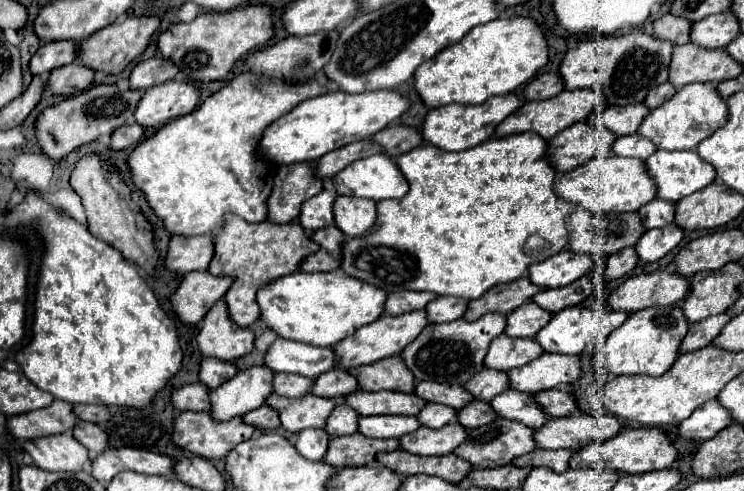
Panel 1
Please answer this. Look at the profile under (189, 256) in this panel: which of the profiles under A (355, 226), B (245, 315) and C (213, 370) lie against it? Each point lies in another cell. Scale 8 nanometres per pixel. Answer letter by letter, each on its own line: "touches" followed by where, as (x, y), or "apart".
A: apart
B: touches (213, 253)
C: apart

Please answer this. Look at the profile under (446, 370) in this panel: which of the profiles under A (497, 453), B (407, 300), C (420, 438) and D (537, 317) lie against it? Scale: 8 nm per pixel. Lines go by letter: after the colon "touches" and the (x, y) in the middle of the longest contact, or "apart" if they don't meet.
A: apart
B: apart
C: apart
D: touches (506, 323)

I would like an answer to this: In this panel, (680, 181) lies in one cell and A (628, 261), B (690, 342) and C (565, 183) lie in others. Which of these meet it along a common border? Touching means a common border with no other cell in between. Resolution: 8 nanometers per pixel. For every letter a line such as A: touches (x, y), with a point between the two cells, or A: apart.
A: apart
B: apart
C: touches (651, 177)

